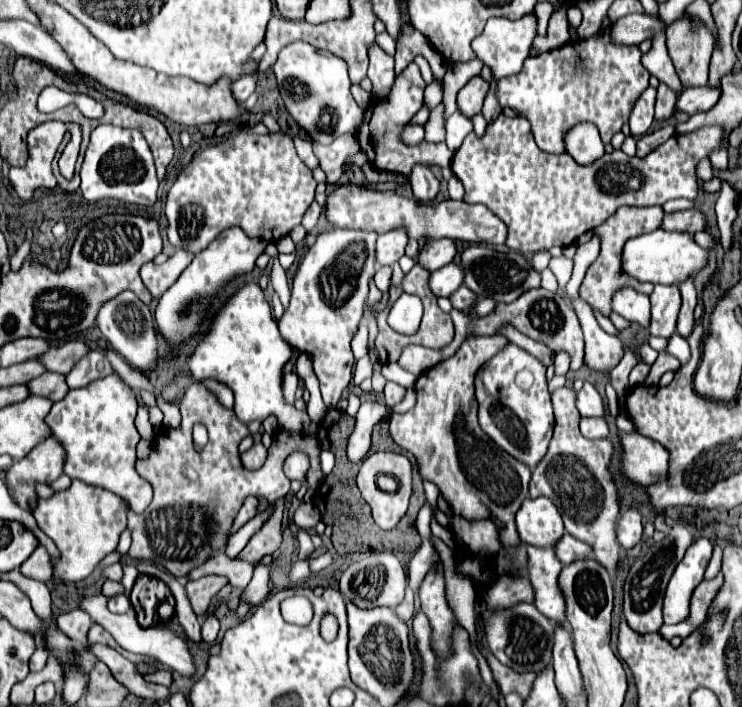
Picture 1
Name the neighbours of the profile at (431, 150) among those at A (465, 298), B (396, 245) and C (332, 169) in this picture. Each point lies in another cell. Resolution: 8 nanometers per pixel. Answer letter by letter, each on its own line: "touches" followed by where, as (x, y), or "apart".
A: apart
B: apart
C: touches (358, 142)

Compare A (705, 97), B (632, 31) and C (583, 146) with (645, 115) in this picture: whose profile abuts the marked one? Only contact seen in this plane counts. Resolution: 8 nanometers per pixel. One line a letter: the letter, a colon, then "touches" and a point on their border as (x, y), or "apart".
A: apart
B: apart
C: apart

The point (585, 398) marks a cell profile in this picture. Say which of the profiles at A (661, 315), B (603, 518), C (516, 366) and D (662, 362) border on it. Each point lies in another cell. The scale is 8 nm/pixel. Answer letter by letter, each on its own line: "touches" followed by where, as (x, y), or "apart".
A: apart
B: touches (576, 406)
C: apart
D: apart

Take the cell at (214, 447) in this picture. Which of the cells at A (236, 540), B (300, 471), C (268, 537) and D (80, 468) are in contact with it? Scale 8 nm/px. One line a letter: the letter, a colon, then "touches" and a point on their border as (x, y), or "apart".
A: touches (227, 543)
B: touches (309, 465)
C: touches (275, 500)
D: touches (150, 485)

